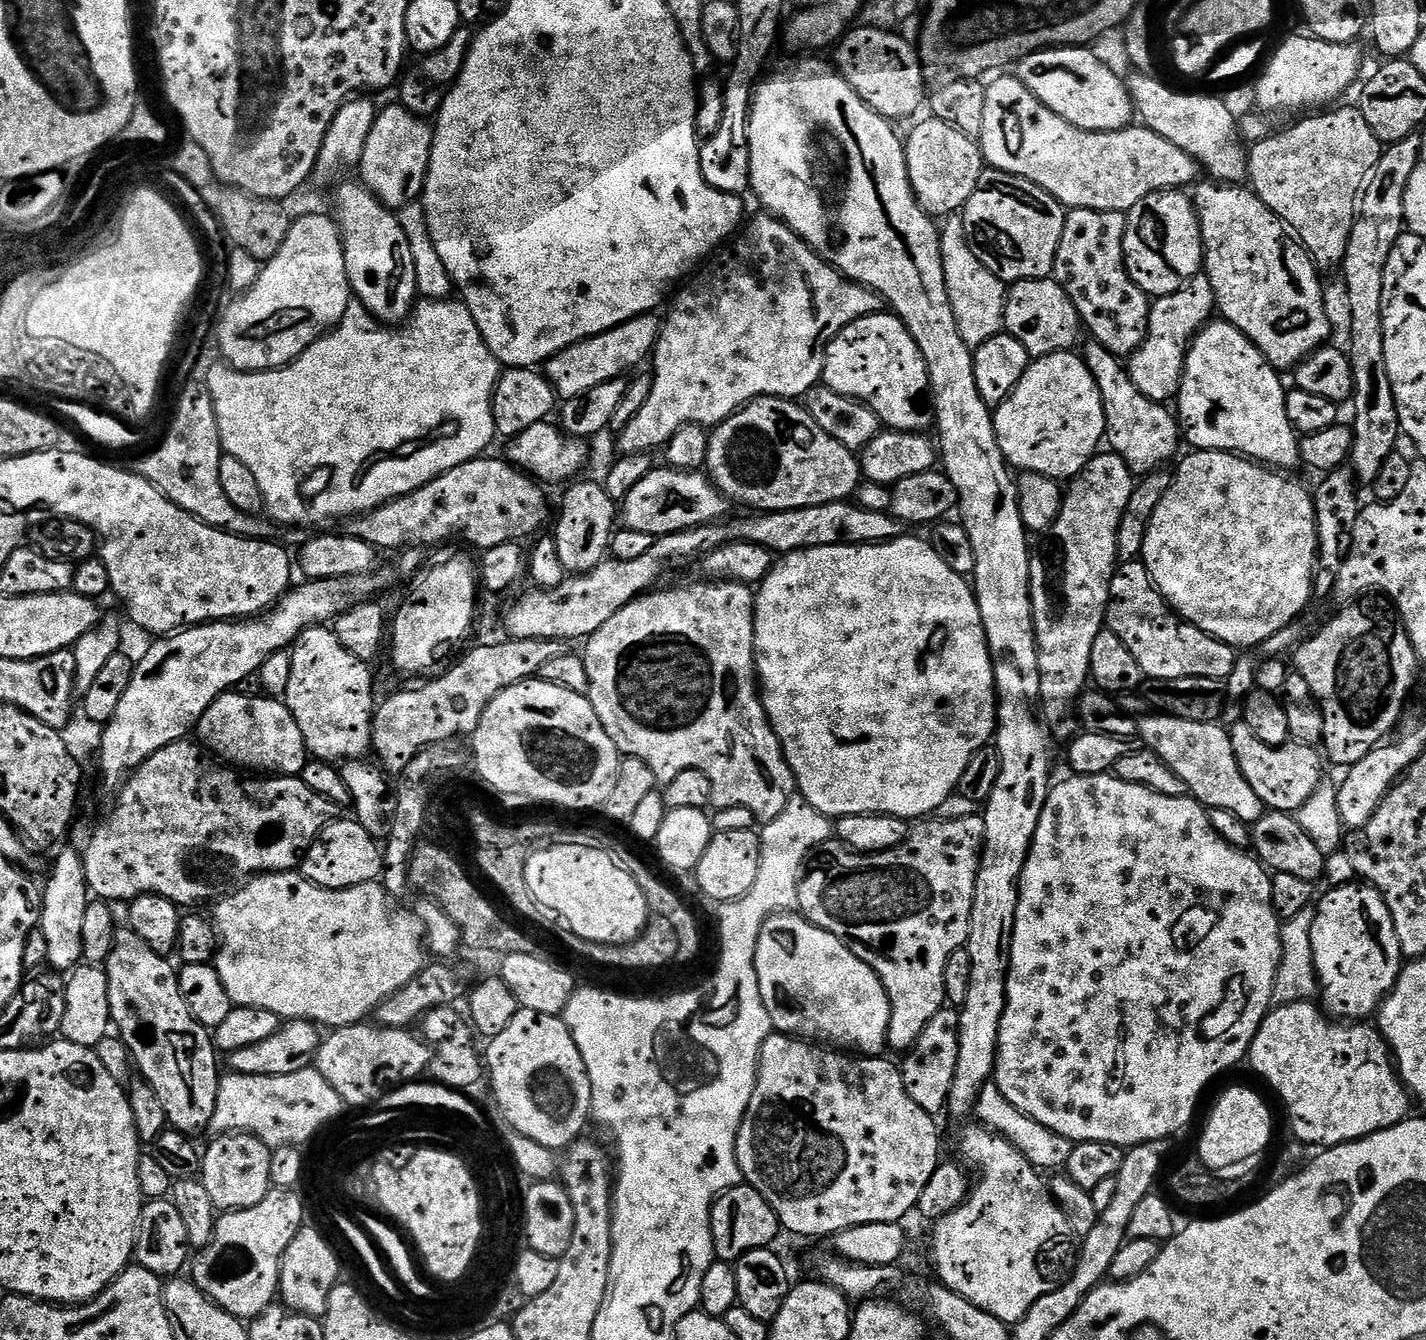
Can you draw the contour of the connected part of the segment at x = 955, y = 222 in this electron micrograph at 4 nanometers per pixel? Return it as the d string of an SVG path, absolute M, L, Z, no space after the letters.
M953 214L943 221L940 233L940 249L942 250L942 270L946 278L946 290L950 298L950 306L954 310L954 322L958 322L958 334L962 334L962 342L976 349L990 338L1004 332L1004 297L1005 281L999 280L970 250L970 242L966 238L963 215Z

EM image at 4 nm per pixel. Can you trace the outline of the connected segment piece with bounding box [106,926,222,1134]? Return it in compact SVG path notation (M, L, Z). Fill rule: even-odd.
M124 926L117 931L116 941L110 950L108 959L106 961L106 971L108 974L108 993L110 994L110 1014L112 1015L112 1023L118 1029L118 1035L124 1041L124 1045L128 1048L128 1055L131 1063L136 1068L139 1075L146 1083L154 1090L154 1094L158 1094L158 1102L162 1102L162 1107L166 1109L168 1115L168 1123L177 1132L185 1134L197 1134L203 1128L207 1129L211 1125L214 1118L214 1106L218 1106L218 1090L220 1089L220 1077L222 1069L216 1065L216 1056L218 1057L218 1049L214 1043L213 1037L210 1035L209 1029L200 1024L190 1014L190 1010L186 1006L186 1002L180 993L180 978L178 975L178 968L175 963L166 956L160 956L154 950L150 950L150 946L146 946L146 942L142 942L142 938L138 938L138 934L134 934L132 929Z

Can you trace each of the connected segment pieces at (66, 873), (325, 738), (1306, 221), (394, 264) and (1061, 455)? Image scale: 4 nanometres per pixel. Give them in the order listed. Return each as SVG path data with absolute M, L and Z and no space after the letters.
M68 848L52 864L52 877L42 888L42 903L39 905L38 927L46 934L46 954L48 964L56 970L72 970L84 960L82 950L82 925L86 906L90 903L90 893L86 882L84 857L78 851Z
M317 626L306 629L295 644L290 648L292 654L292 665L290 666L290 686L286 686L286 694L282 697L283 703L287 704L294 722L298 722L298 730L302 730L305 749L317 760L327 760L329 762L343 762L345 760L358 760L369 755L372 747L372 718L374 715L374 700L372 704L372 672L365 661L358 659L342 642L338 642L335 631L328 626Z
M1340 107L1309 115L1309 120L1300 120L1285 132L1273 131L1265 140L1255 141L1248 153L1252 191L1291 229L1320 270L1343 265L1358 201L1382 151L1359 107Z
M343 184L335 189L337 192L334 219L340 229L340 241L346 258L346 274L353 297L362 306L366 306L371 316L381 324L399 325L411 316L418 300L410 242L406 242L406 233L400 225L400 217L393 209L380 203L379 198L363 184Z
M1075 351L1055 352L1049 356L1035 357L1029 363L1026 374L1022 374L1022 382L1014 386L1010 398L995 405L992 425L1004 459L1013 469L1042 474L1046 478L1061 482L1075 478L1089 464L1092 457L1097 455L1098 449L1106 440L1102 394L1098 394L1098 386L1086 366L1083 355Z

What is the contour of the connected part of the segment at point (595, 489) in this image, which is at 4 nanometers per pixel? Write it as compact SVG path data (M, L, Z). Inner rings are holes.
M584 480L573 483L560 504L560 517L556 520L554 539L558 558L562 558L565 573L579 574L594 570L609 555L614 529L618 524L617 501L606 494L603 483ZM616 524L616 525L615 525ZM613 527L613 528L612 528Z

